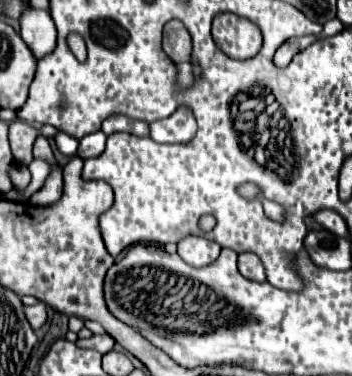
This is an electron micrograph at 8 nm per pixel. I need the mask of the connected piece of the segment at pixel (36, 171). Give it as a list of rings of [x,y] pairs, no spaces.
[[[33,160],[31,164],[29,164],[29,172],[31,172],[31,184],[23,190],[25,192],[25,196],[31,196],[31,194],[35,194],[41,186],[43,186],[43,182],[45,182],[45,178],[49,176],[49,164],[45,162],[45,160]]]

